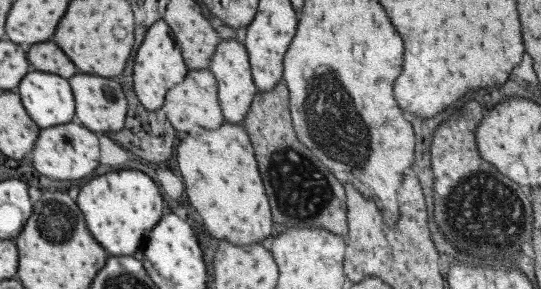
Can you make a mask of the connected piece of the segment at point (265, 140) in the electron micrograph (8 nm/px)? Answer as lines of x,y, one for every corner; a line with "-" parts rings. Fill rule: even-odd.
282,79
274,84
274,89
254,94
250,109
240,124
248,134
254,158
258,159
256,163
262,175
264,191
268,193
266,199
272,211
272,221
282,227
304,225
304,228
320,227
346,235
342,185
322,163
314,161
314,155
310,155
310,151
296,138
288,109
288,90

